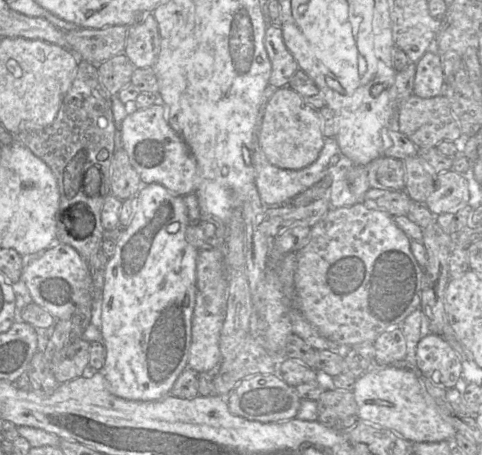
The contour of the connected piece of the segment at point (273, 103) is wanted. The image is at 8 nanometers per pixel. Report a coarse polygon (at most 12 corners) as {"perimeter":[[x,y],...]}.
{"perimeter":[[288,86],[265,106],[256,144],[300,170],[325,139],[318,111]]}

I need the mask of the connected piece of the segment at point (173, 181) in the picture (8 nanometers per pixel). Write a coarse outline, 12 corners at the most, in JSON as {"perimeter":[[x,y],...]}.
{"perimeter":[[157,103],[129,113],[123,149],[144,184],[196,189],[197,163]]}

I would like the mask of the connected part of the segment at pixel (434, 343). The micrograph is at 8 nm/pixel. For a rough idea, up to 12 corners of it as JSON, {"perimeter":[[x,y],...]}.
{"perimeter":[[428,332],[415,366],[436,385],[453,388],[462,360],[445,339]]}

